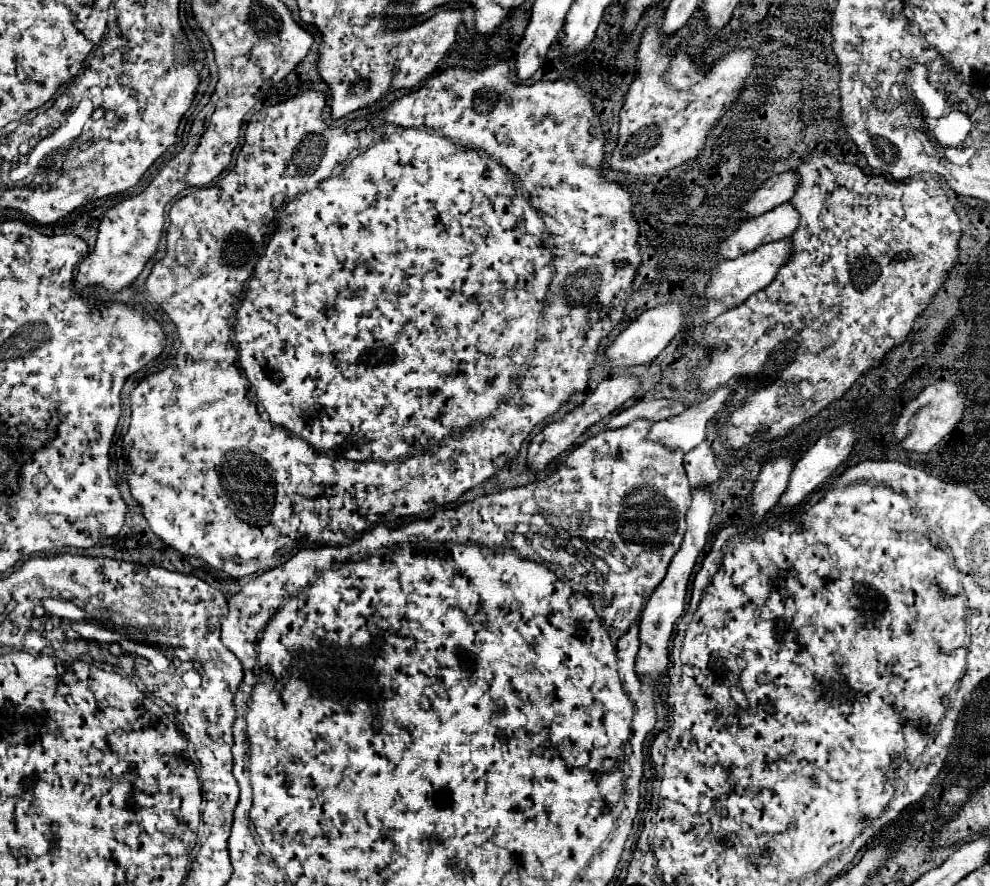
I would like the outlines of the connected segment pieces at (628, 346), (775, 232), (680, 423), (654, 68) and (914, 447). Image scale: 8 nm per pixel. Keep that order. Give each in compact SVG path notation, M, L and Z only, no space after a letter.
M667 303L659 305L655 309L649 309L641 313L627 329L623 329L615 341L605 349L605 357L611 367L633 367L633 365L643 365L653 361L667 345L669 341L681 331L683 323L683 305L679 303Z
M783 203L759 217L743 221L731 237L721 241L719 259L735 259L743 253L755 251L759 245L787 239L799 225L799 213L791 205Z
M719 387L709 399L687 407L683 413L667 417L649 429L647 439L655 441L671 451L681 449L689 453L693 447L707 439L707 427L727 405L731 389Z
M649 25L639 45L639 75L631 83L619 115L619 139L611 159L607 159L607 167L613 171L651 177L695 159L705 145L709 129L739 97L755 59L751 49L733 49L721 57L709 73L699 73L695 61L685 53L685 45L681 45L673 57L661 55L659 47L659 31L655 25Z
M939 381L929 387L925 387L915 399L911 399L899 419L893 425L893 439L899 443L903 451L909 453L927 453L933 445L937 445L947 433L955 429L955 425L961 421L963 411L965 411L965 399L961 397L961 387L951 381Z

